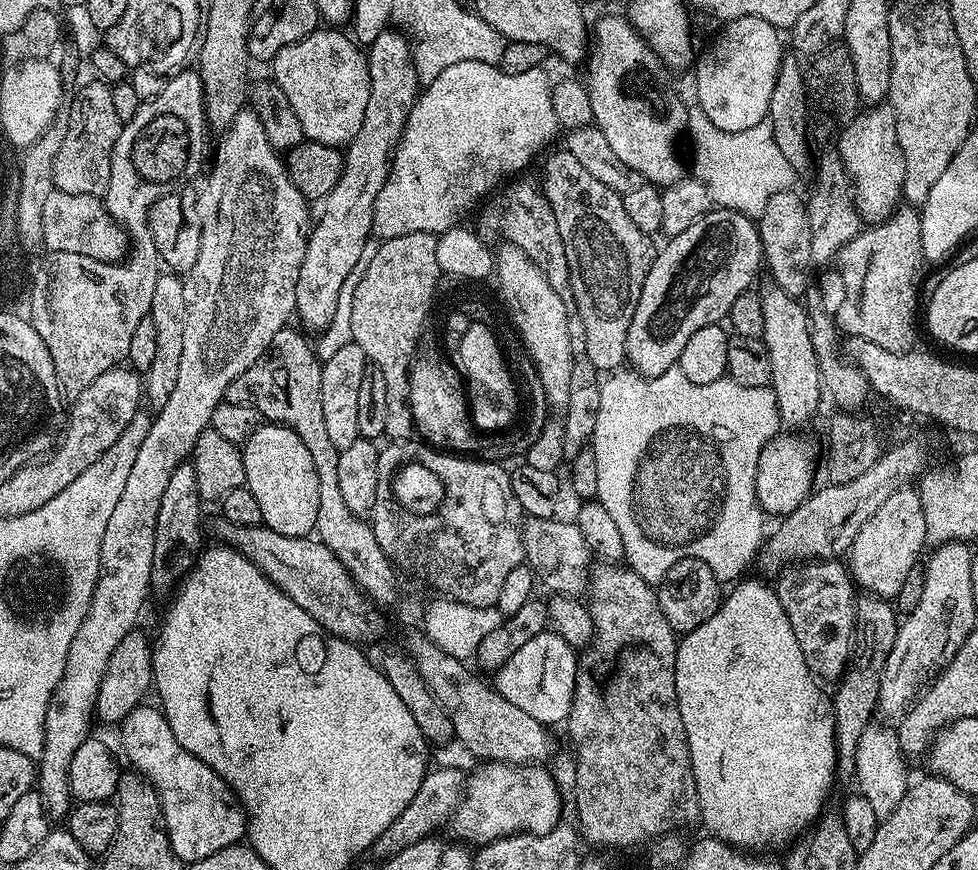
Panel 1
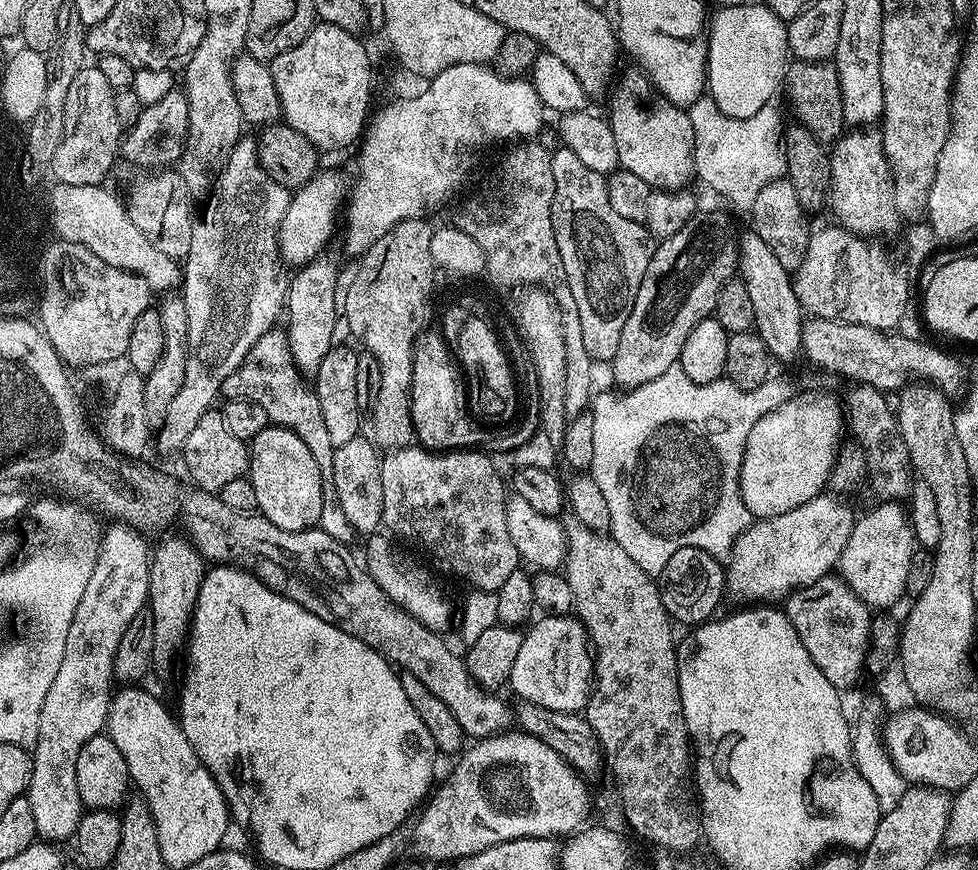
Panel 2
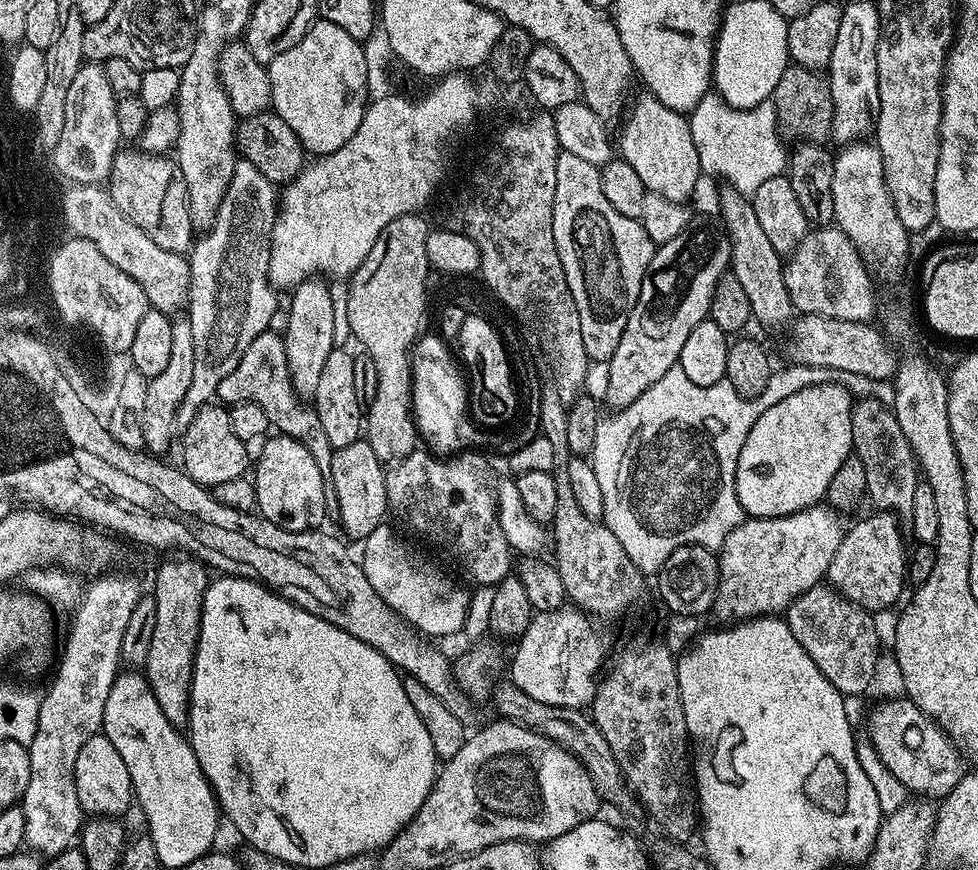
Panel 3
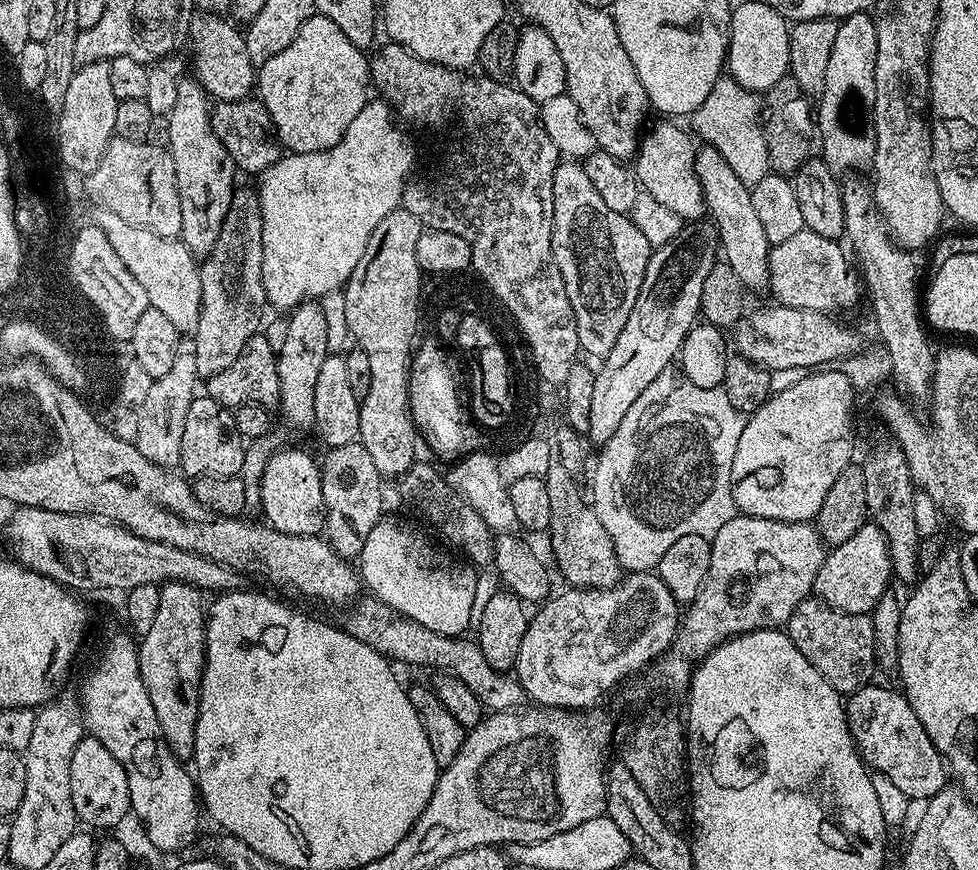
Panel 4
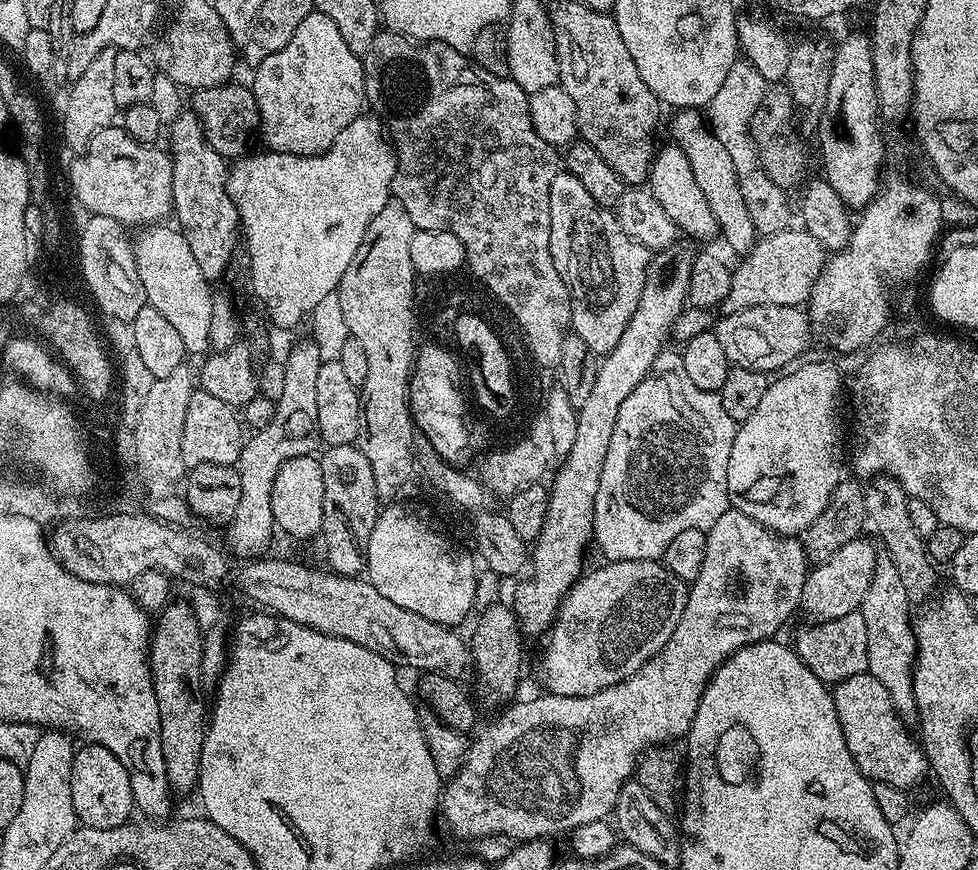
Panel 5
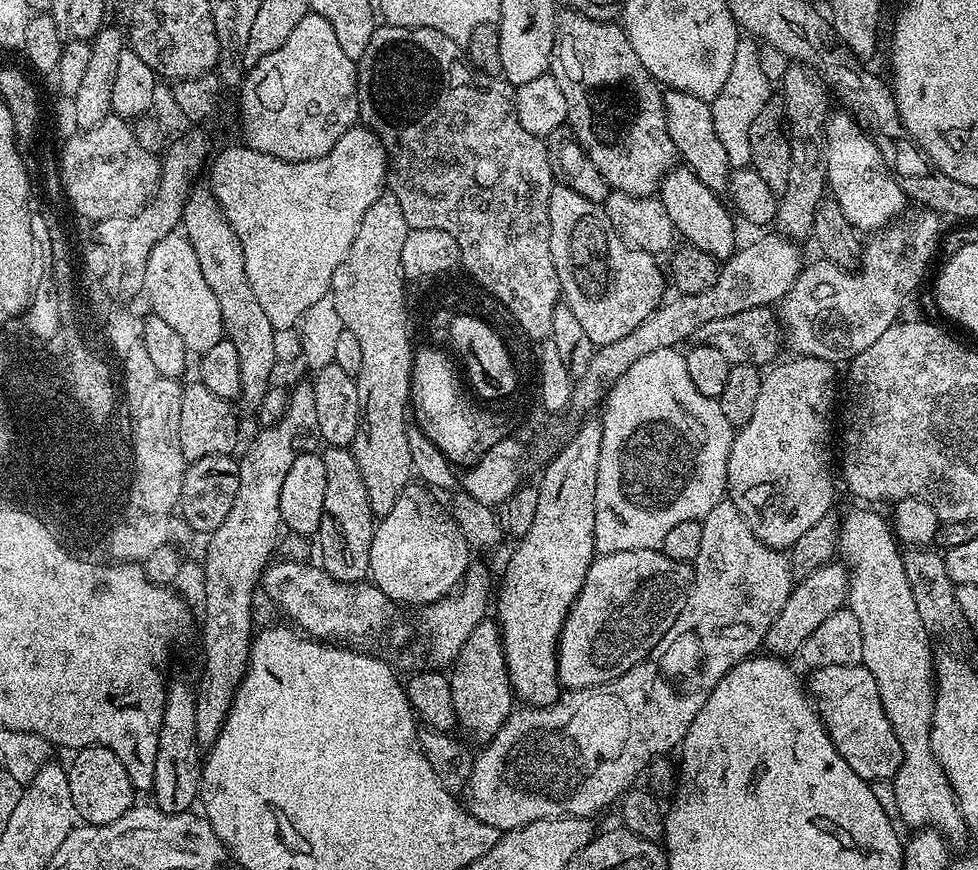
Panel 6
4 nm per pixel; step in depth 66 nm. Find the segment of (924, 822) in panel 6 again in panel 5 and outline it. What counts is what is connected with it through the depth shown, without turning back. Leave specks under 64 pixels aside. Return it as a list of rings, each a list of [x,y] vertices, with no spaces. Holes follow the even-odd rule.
[[[886,558],[877,559],[874,578],[870,578],[870,590],[866,590],[866,598],[862,598],[858,610],[862,614],[862,622],[866,622],[868,671],[874,678],[878,678],[878,682],[882,682],[882,686],[886,686],[886,694],[890,694],[890,702],[894,702],[901,717],[911,717],[916,710],[912,685],[912,667],[916,665],[916,636],[912,633],[914,612],[908,603],[906,589],[898,578],[898,570],[894,570],[894,566]]]

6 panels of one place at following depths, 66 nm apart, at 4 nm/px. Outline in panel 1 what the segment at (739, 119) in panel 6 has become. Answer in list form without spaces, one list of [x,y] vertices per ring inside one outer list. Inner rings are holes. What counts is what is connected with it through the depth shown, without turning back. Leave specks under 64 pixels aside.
[[[698,106],[688,109],[687,139],[692,139],[692,164],[696,179],[701,180],[712,195],[713,205],[741,212],[743,216],[758,218],[774,194],[782,194],[798,180],[797,172],[778,150],[774,142],[774,126],[766,118],[750,130],[727,132],[718,130]]]

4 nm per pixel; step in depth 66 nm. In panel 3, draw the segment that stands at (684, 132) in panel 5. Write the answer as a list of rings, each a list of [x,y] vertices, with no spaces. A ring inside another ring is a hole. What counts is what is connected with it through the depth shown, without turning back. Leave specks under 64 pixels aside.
[[[725,187],[723,191],[720,196],[718,219],[730,238],[731,275],[738,278],[742,290],[746,290],[746,298],[750,298],[752,320],[764,328],[780,328],[784,323],[787,325],[793,319],[794,309],[790,294],[786,290],[782,257],[776,253],[774,246],[770,246],[770,238],[766,238],[763,233],[758,217],[754,215],[751,199],[730,187]]]

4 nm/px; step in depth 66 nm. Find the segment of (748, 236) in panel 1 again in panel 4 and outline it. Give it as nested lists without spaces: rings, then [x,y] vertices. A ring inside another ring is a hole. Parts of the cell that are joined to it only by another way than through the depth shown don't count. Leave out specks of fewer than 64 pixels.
[[[707,219],[688,222],[679,234],[661,248],[655,249],[646,266],[634,310],[614,342],[614,350],[603,357],[601,368],[594,378],[594,395],[591,396],[590,426],[586,436],[602,446],[618,430],[626,410],[679,357],[686,334],[700,316],[702,286],[706,286],[706,274],[718,262],[718,237],[715,224]]]

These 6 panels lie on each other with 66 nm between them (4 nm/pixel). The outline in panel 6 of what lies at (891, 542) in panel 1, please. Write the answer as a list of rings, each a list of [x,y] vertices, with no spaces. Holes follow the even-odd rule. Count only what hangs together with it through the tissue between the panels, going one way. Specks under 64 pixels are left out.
[[[833,562],[824,564],[814,574],[804,580],[796,580],[790,598],[786,598],[786,606],[782,606],[782,614],[778,614],[776,621],[770,626],[766,634],[763,647],[777,658],[792,658],[800,651],[802,642],[814,634],[814,630],[830,614],[848,603],[848,570],[843,563]]]

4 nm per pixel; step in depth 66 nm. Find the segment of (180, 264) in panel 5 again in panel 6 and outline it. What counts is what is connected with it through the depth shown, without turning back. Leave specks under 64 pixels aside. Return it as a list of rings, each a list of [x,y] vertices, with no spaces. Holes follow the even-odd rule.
[[[179,231],[170,233],[154,250],[150,250],[150,258],[146,262],[145,294],[151,308],[151,315],[162,318],[171,326],[182,342],[186,342],[189,353],[199,354],[210,350],[219,340],[225,339],[222,309],[218,307],[218,298],[214,298],[214,290],[206,283],[202,269],[198,266],[198,257],[194,254],[194,246],[190,246],[187,236]]]

